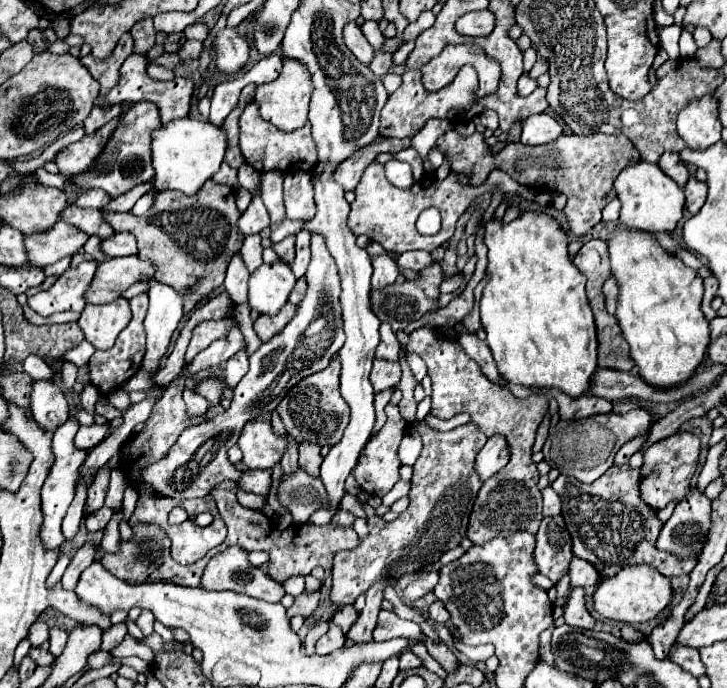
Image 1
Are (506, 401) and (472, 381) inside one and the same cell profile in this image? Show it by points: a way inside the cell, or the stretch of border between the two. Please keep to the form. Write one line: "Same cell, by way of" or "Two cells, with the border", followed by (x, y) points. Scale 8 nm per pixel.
Same cell, by way of (487, 393)

